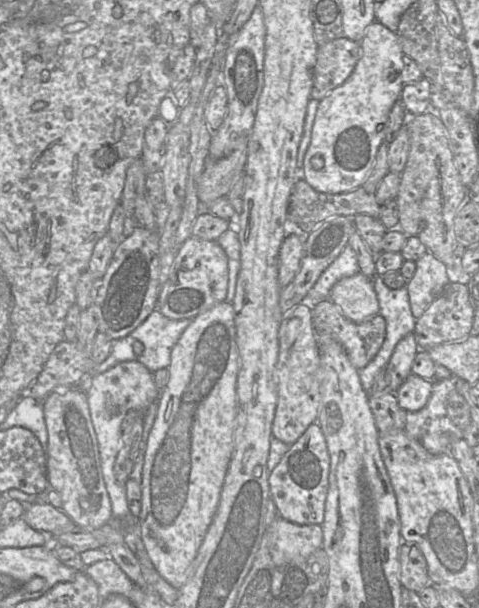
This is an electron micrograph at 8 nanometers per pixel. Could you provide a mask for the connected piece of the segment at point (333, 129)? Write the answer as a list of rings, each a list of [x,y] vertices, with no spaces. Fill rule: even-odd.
[[[375,20],[366,30],[361,41],[362,56],[350,77],[342,85],[336,87],[319,103],[310,146],[305,154],[303,169],[307,183],[322,193],[340,194],[356,190],[364,184],[373,164],[376,160],[380,146],[386,141],[386,131],[390,112],[398,100],[404,88],[402,70],[404,67],[402,51],[397,33]],[[390,74],[397,74],[395,80],[390,81]],[[320,156],[325,165],[322,170],[312,167],[311,159]]]

